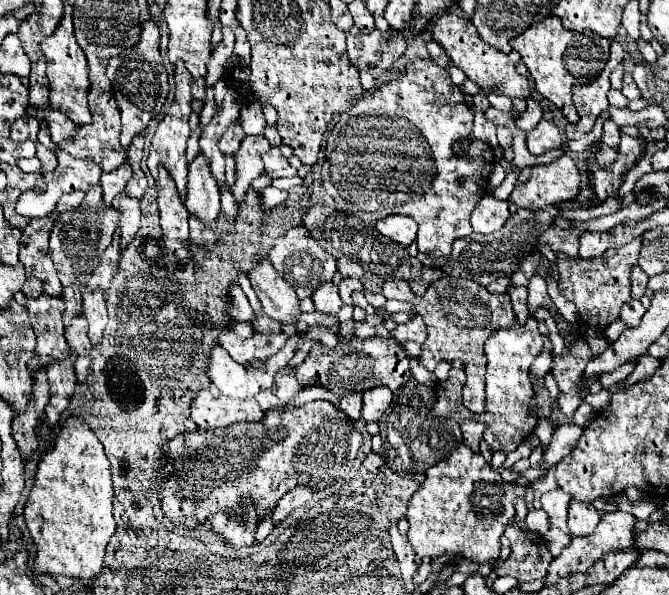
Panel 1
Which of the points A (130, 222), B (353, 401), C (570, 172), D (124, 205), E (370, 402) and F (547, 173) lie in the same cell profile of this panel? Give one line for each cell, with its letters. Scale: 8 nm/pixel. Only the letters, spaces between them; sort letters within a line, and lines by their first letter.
A D
B
C F
E

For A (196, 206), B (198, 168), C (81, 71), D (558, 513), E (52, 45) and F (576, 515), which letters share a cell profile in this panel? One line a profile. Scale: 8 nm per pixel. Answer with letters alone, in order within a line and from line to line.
A B
C E
D
F

